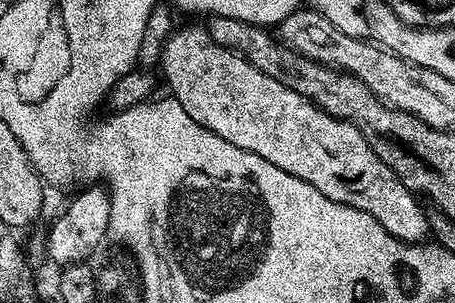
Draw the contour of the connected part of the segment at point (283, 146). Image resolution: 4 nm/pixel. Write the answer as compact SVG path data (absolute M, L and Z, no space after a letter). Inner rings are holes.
M203 25L180 26L174 29L164 42L159 65L164 68L164 78L172 89L169 90L171 97L175 98L178 104L182 104L190 120L222 136L222 140L246 152L254 152L254 156L262 156L262 160L282 168L282 172L306 180L306 184L318 188L322 196L366 212L399 242L423 243L429 237L428 218L416 203L419 202L417 195L408 190L401 176L396 175L380 159L379 152L371 146L372 142L365 131L350 120L326 113L321 106L315 106L309 98L294 92L274 76L255 67L239 53L212 42Z

